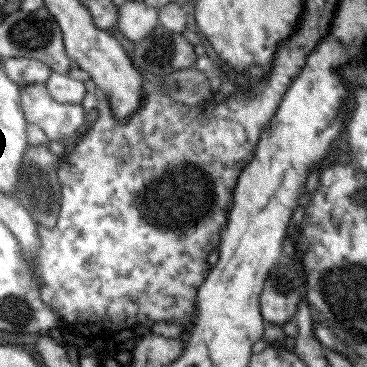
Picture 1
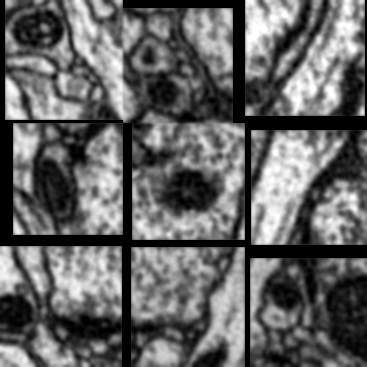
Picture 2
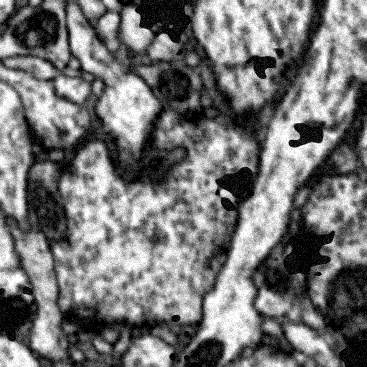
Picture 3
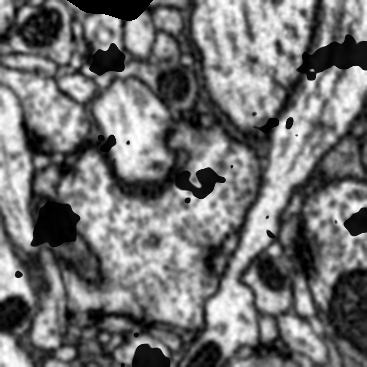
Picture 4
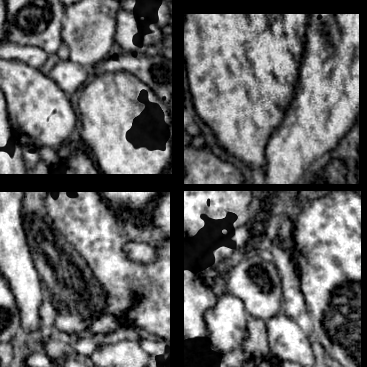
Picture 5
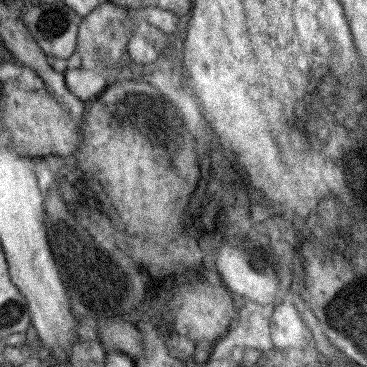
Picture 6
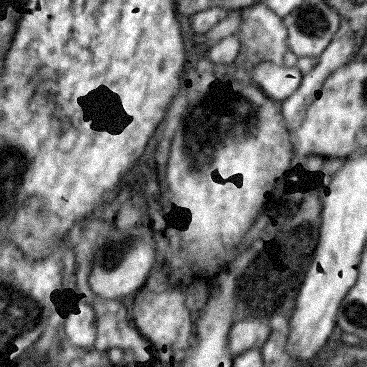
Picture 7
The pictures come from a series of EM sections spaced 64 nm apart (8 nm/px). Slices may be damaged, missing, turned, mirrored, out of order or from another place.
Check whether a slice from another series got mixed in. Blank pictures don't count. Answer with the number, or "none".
none

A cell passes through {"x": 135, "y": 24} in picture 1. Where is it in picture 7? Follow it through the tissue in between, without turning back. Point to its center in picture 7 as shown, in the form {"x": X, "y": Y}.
{"x": 223, "y": 53}

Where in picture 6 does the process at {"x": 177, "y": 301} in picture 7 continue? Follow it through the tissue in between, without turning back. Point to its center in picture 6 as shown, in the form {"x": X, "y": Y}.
{"x": 202, "y": 314}

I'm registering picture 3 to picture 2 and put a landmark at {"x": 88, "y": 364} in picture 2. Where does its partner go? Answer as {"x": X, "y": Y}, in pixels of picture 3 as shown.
{"x": 89, "y": 363}

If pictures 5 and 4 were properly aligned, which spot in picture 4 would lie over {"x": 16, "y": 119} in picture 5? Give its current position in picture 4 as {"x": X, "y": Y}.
{"x": 28, "y": 129}

